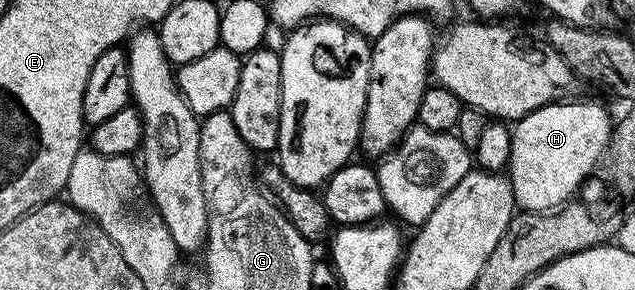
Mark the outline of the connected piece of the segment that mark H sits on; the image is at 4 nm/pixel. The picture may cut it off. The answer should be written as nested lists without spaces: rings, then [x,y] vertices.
[[[571,98],[565,102],[557,104],[549,104],[540,110],[532,110],[532,114],[528,114],[524,119],[517,121],[513,125],[510,137],[512,138],[512,154],[510,155],[510,163],[508,165],[508,175],[510,177],[510,185],[514,191],[515,205],[524,212],[552,212],[555,211],[567,202],[575,199],[574,191],[581,186],[586,180],[586,175],[593,170],[598,164],[598,159],[607,155],[610,147],[610,137],[612,135],[612,116],[606,113],[606,108],[602,104],[593,104],[590,100],[582,100],[583,98]]]

